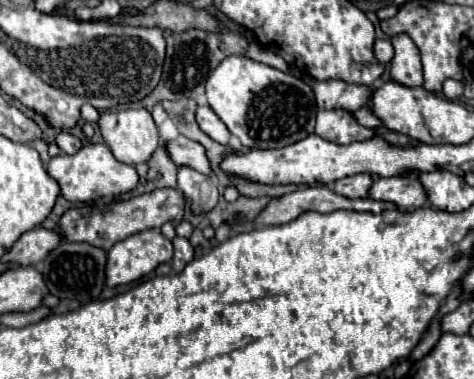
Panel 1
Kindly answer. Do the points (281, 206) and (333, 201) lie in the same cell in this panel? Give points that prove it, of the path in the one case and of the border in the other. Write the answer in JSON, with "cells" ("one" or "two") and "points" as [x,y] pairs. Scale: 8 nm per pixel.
{"cells":"one","points":[[306,193]]}

